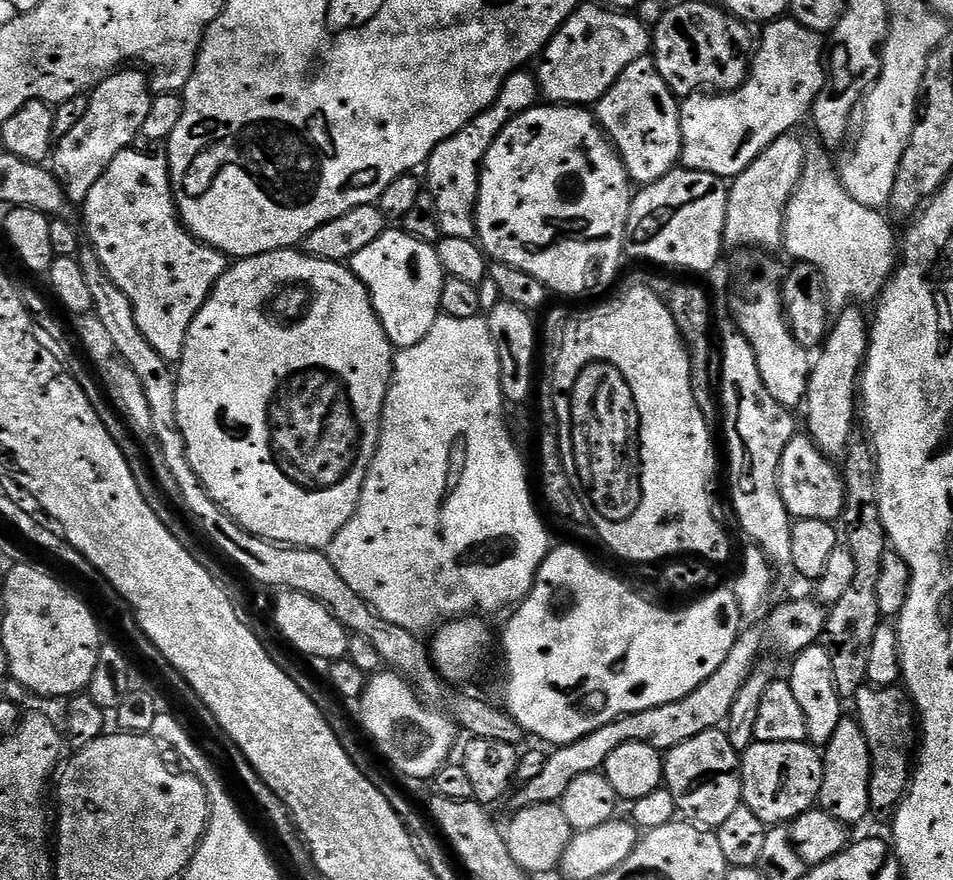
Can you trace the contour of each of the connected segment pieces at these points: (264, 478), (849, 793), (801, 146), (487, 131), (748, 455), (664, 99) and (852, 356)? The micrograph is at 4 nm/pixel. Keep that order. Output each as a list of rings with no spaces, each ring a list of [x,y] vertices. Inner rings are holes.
[[[279,248],[273,252],[237,259],[224,271],[222,278],[218,278],[202,310],[198,310],[194,322],[190,322],[190,330],[186,334],[184,349],[178,361],[178,426],[186,438],[190,466],[204,483],[204,489],[208,491],[210,498],[214,498],[217,506],[230,514],[230,518],[238,521],[247,532],[294,548],[327,549],[342,526],[350,522],[360,501],[364,479],[380,444],[380,420],[384,416],[388,389],[392,386],[393,367],[392,344],[380,325],[380,319],[376,317],[366,286],[352,273],[351,267],[334,260],[319,260],[296,248]],[[280,280],[308,280],[308,284],[316,284],[316,288],[320,288],[320,300],[316,300],[312,316],[308,316],[308,320],[304,320],[300,328],[292,328],[292,332],[280,332],[280,328],[272,328],[272,324],[268,324],[268,320],[264,320],[264,316],[256,312],[256,288],[276,288]]]
[[[841,718],[838,722],[838,730],[834,730],[830,742],[823,745],[822,755],[824,757],[824,777],[818,806],[845,826],[862,823],[867,816],[870,816],[870,766],[872,763],[870,762],[870,746],[866,746],[866,738],[855,719]]]
[[[795,135],[780,136],[770,147],[762,150],[742,174],[738,174],[728,189],[728,205],[726,206],[726,226],[724,227],[724,243],[731,248],[777,248],[784,239],[784,211],[792,192],[799,186],[800,177],[804,173],[804,157],[806,144],[795,140]]]
[[[528,70],[515,72],[508,76],[498,94],[498,98],[482,114],[478,114],[458,134],[446,138],[430,154],[426,165],[426,188],[434,198],[438,210],[438,226],[441,236],[476,240],[476,203],[480,189],[480,165],[484,163],[490,146],[496,141],[498,133],[515,117],[528,109],[537,107],[540,85],[537,77]]]
[[[728,319],[722,324],[722,390],[720,389],[722,410],[726,412],[726,438],[728,440],[728,472],[730,474],[730,494],[732,506],[738,522],[755,547],[763,551],[770,565],[777,569],[793,569],[793,554],[790,538],[792,537],[792,517],[782,502],[779,484],[780,454],[797,435],[798,428],[793,418],[793,411],[782,406],[771,397],[762,376],[758,373],[757,356],[750,342],[741,334],[735,323]]]
[[[645,58],[626,66],[618,82],[614,82],[614,86],[610,86],[608,93],[595,105],[594,115],[601,129],[612,141],[612,147],[616,149],[616,153],[624,163],[624,168],[628,171],[628,179],[633,185],[652,184],[680,164],[680,151],[682,150],[680,106],[681,101],[676,93],[670,90],[662,74],[658,74],[658,66],[652,58]]]
[[[849,306],[837,313],[823,344],[813,359],[810,382],[807,384],[807,433],[825,457],[843,459],[854,433],[854,418],[858,416],[859,375],[868,354],[870,322],[858,306]]]

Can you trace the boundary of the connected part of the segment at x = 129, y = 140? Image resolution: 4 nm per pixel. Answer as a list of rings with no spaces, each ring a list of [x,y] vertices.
[[[125,66],[107,76],[92,89],[86,116],[79,119],[74,130],[55,141],[50,167],[73,205],[83,205],[94,182],[106,174],[106,166],[110,166],[122,150],[133,147],[136,136],[138,140],[143,133],[154,99],[149,77],[143,74],[139,67]]]

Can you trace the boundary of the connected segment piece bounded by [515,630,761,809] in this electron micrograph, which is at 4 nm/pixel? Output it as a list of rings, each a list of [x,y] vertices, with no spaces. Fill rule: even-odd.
[[[741,631],[740,637],[730,646],[730,654],[726,654],[726,662],[702,682],[696,690],[690,690],[686,698],[678,698],[678,702],[670,702],[662,706],[654,706],[650,710],[638,710],[634,714],[620,716],[614,722],[606,722],[606,726],[598,726],[590,734],[578,738],[569,744],[553,747],[547,753],[541,772],[535,778],[523,781],[519,785],[520,793],[516,796],[517,809],[529,808],[535,804],[555,804],[566,794],[566,786],[578,778],[578,774],[598,772],[604,767],[610,754],[618,750],[618,746],[630,742],[642,742],[655,752],[667,754],[674,746],[702,734],[708,728],[720,728],[730,714],[730,706],[742,690],[742,682],[756,667],[760,656],[760,636],[756,632]]]

